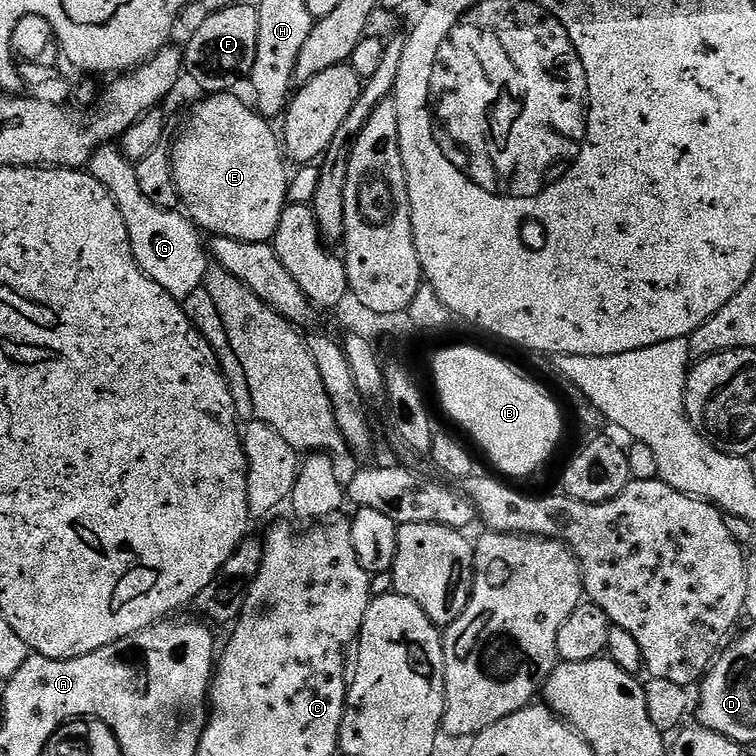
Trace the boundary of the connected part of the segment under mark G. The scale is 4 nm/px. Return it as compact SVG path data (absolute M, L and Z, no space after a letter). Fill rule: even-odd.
M105 146L98 149L92 155L90 171L94 178L98 178L98 182L106 186L106 190L110 190L114 202L118 202L118 210L122 210L122 218L130 234L132 253L141 270L174 299L191 301L203 285L204 276L210 267L210 256L206 244L200 241L201 233L196 225L183 211L154 206L154 202L142 194L135 163L126 159L119 147Z

